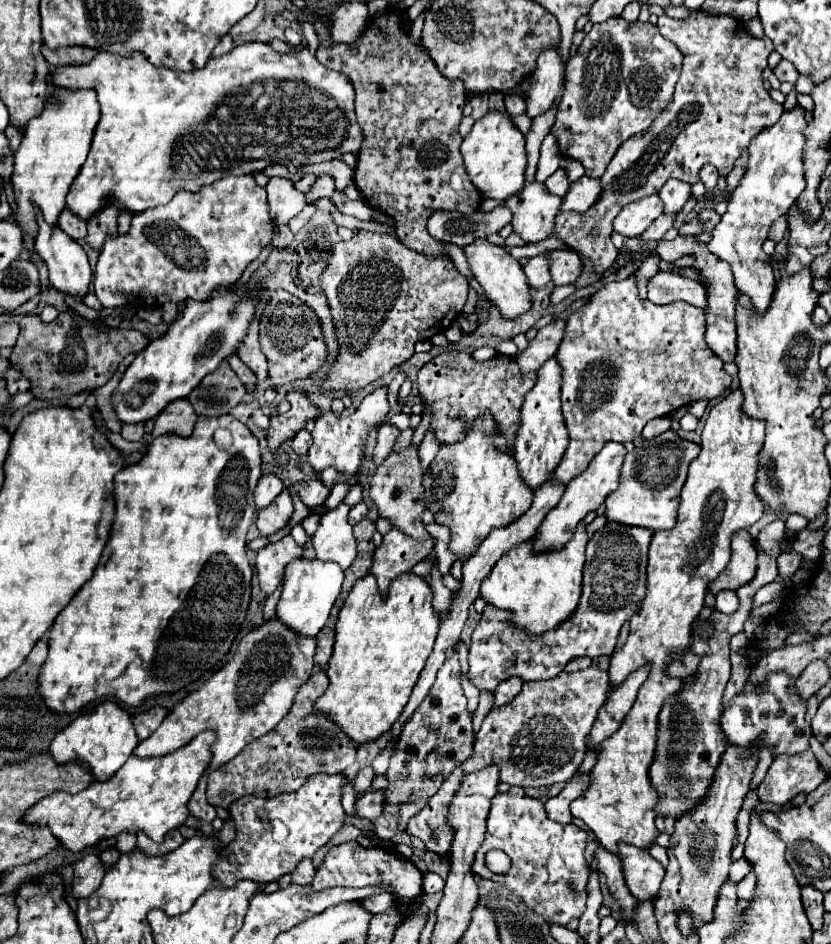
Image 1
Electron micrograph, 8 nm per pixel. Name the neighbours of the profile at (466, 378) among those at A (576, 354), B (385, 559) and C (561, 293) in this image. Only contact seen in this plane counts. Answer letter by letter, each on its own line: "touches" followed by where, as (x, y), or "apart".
A: apart
B: apart
C: apart

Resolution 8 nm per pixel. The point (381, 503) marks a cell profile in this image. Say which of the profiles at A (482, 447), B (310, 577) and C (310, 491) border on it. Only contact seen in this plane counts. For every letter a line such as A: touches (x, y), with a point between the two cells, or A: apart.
A: touches (423, 491)
B: apart
C: apart

